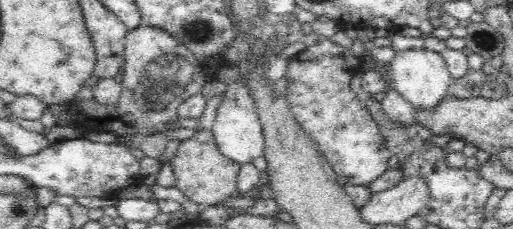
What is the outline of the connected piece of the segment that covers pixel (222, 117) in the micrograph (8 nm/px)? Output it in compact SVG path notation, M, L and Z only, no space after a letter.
M222 65L222 71L218 76L221 82L228 81L223 102L216 111L216 119L212 127L212 134L221 154L231 161L239 164L253 163L255 159L264 157L265 140L263 127L259 120L259 111L254 98L243 83L236 82L241 78L236 66Z

